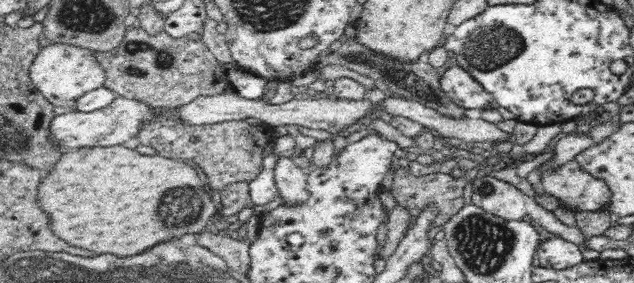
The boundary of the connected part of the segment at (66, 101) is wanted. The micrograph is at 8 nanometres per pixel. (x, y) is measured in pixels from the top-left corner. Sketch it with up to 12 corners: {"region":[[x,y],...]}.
{"region":[[46,42],[30,78],[54,106],[71,110],[105,85],[94,50]]}

